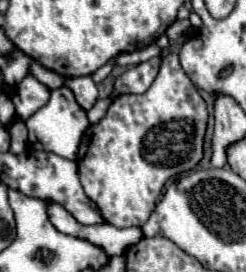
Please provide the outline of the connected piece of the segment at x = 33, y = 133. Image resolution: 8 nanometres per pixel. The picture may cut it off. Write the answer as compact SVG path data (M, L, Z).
M61 85L51 91L51 99L47 101L47 105L41 107L31 119L27 119L25 125L28 129L29 147L43 147L45 151L51 151L55 155L61 155L73 161L81 143L81 137L89 127L89 121L87 121L85 109L77 103L77 99L73 99L73 91L69 91L67 85Z

